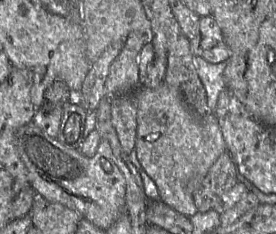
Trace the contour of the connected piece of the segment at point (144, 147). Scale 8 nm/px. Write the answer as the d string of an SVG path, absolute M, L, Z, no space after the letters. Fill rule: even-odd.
M165 82L155 88L141 87L137 100L135 155L143 170L155 181L159 191L159 200L183 215L193 216L198 211L192 196L193 190L218 157L226 151L226 143L218 120L213 112L204 117L194 115L186 105L180 91Z

